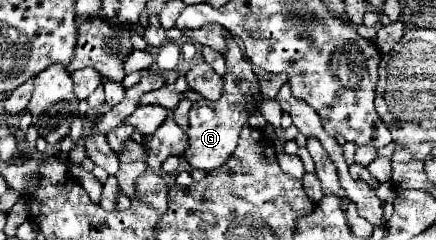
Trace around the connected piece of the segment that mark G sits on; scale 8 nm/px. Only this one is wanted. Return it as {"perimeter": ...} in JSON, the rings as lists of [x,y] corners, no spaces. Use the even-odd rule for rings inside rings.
{"perimeter":[[[229,39],[227,43],[227,51],[225,51],[225,63],[227,63],[227,73],[225,73],[225,87],[223,87],[223,95],[219,101],[199,101],[195,103],[195,107],[189,111],[189,147],[185,151],[185,159],[197,167],[197,169],[205,169],[205,171],[213,171],[215,167],[221,167],[223,163],[227,163],[227,159],[233,155],[235,147],[237,147],[237,137],[241,133],[241,129],[249,123],[249,117],[259,111],[259,103],[263,99],[261,93],[261,85],[259,85],[259,77],[253,73],[251,63],[245,59],[245,55],[241,53],[239,45]]]}

